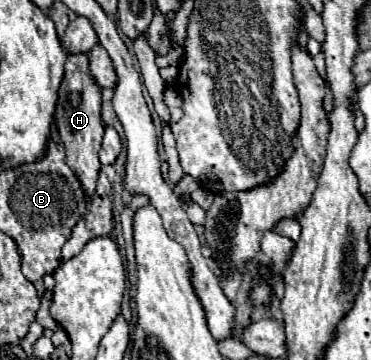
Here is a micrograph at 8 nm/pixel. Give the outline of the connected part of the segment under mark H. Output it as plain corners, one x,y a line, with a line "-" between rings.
70,54
66,62
66,74
64,74
64,80
58,92
56,128
66,148
66,162
68,166
72,166
72,170
80,178
88,198
96,190
96,180
98,180
98,170
100,170
98,150
100,150
100,142
104,134
104,126
100,122
100,110
102,110
100,86
94,82
90,74
88,54

